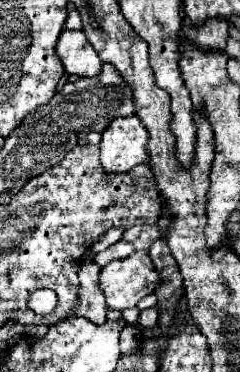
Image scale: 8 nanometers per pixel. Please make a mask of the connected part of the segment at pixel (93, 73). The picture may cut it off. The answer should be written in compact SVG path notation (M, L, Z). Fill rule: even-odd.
M63 31L57 41L57 55L65 71L79 79L97 77L97 73L101 73L103 61L97 57L97 51L89 45L83 31Z

